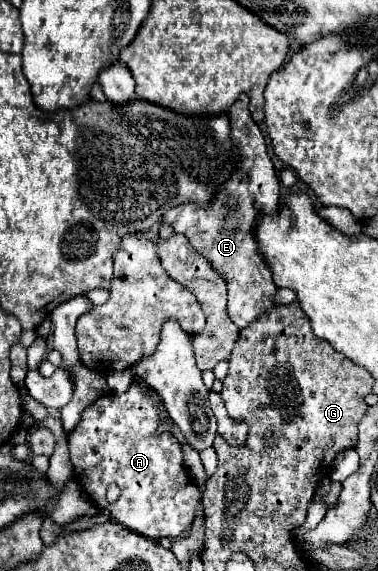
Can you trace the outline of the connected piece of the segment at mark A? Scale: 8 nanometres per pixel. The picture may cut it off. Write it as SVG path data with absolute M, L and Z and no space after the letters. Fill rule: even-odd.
M135 382L125 394L103 394L95 404L91 404L83 414L79 424L69 434L69 452L71 452L71 464L73 464L73 476L75 480L85 488L89 498L99 506L111 510L111 516L127 526L129 530L151 538L179 538L183 530L187 530L193 524L195 508L199 506L199 488L193 486L185 466L183 466L183 454L181 446L175 436L169 432L159 432L157 426L161 424L161 406L157 396L147 396ZM109 484L117 484L121 488L121 496L117 502L109 504L105 494Z

